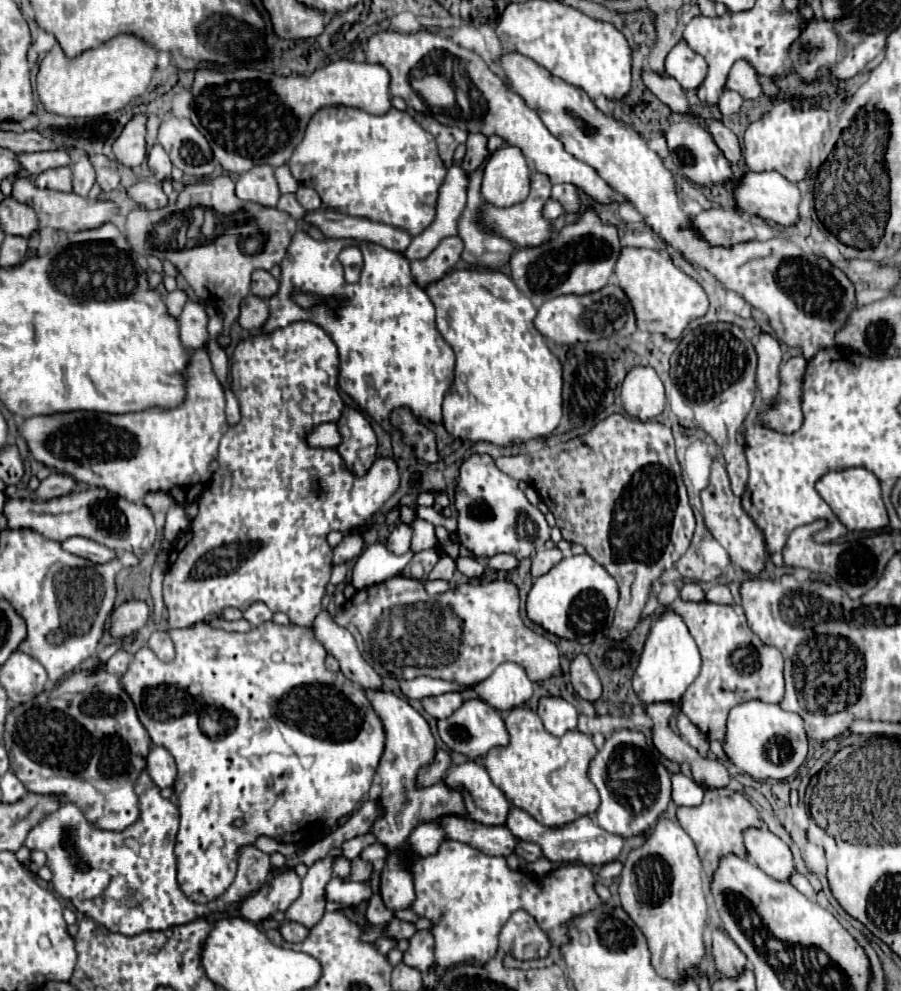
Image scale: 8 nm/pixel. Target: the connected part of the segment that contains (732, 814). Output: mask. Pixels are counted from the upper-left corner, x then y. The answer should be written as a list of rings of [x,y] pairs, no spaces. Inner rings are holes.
[[[708,789],[702,805],[698,807],[678,807],[678,821],[682,829],[692,837],[700,861],[704,865],[704,875],[710,879],[718,867],[718,859],[736,853],[738,857],[746,857],[746,847],[742,841],[742,831],[748,827],[760,827],[762,819],[758,811],[750,805],[750,801],[732,789]]]

